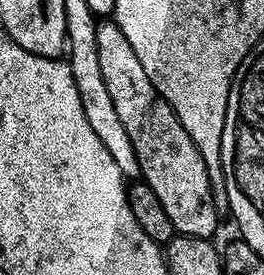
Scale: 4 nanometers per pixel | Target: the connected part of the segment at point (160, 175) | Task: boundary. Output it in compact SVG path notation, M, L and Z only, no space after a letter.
M102 19L96 27L96 55L100 58L100 72L104 74L104 83L108 86L108 95L116 107L116 115L128 131L128 139L132 139L132 147L136 147L136 159L140 159L141 180L146 182L152 191L156 191L160 203L164 203L164 211L168 211L168 219L172 219L175 230L187 237L213 238L218 229L218 205L214 202L216 190L210 186L210 172L204 167L202 150L192 143L186 125L180 123L176 111L166 102L161 93L156 91L152 79L140 63L136 51L132 51L130 37L120 31L118 21Z

